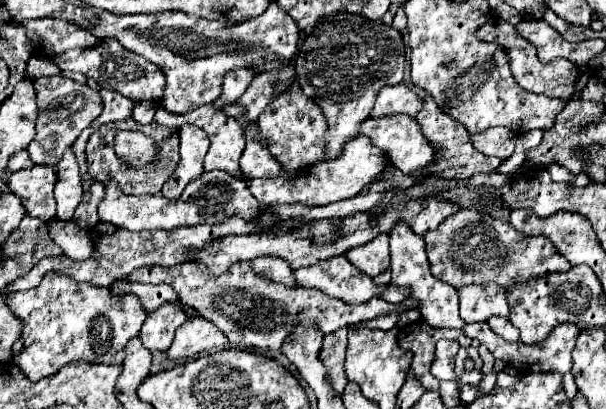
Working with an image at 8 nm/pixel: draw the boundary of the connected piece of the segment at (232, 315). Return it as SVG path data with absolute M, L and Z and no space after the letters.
M189 260L169 268L163 266L137 268L137 272L131 272L125 280L147 282L147 284L169 284L177 292L181 304L195 308L203 318L213 322L229 338L231 344L261 348L265 350L265 354L281 352L285 338L303 320L313 320L317 328L323 334L327 334L349 324L367 322L377 316L397 314L397 310L401 308L401 304L391 304L381 296L373 296L369 302L363 304L345 304L337 298L325 296L317 288L297 288L297 286L289 288L283 284L275 284L271 280L265 280L263 276L257 276L249 268L249 262L237 262L227 272L213 276L205 268L205 264Z

